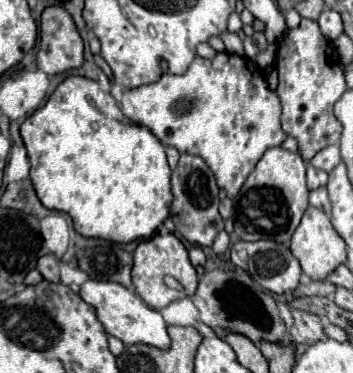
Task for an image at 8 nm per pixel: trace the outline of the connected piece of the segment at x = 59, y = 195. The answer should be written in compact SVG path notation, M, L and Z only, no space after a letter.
M83 76L65 78L49 100L21 124L21 136L31 160L31 182L39 200L49 210L67 212L81 236L127 244L135 238L153 236L157 226L169 216L173 196L165 146L149 128L131 124L123 116L115 98L103 92L95 80Z

